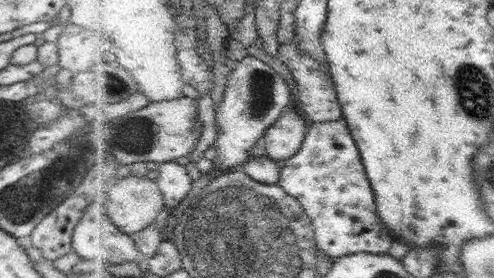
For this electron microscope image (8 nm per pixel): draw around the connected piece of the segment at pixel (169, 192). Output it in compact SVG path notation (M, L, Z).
M177 161L162 164L159 172L158 181L165 195L165 208L172 212L194 190L194 180L188 174L186 165L182 166Z

